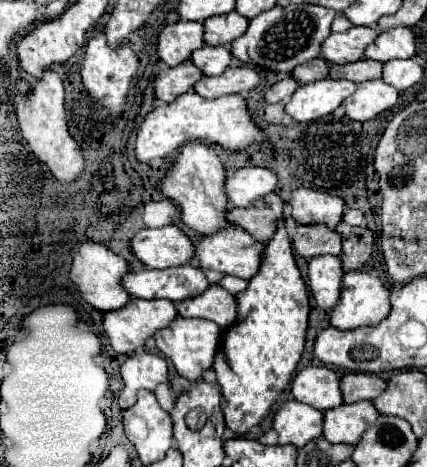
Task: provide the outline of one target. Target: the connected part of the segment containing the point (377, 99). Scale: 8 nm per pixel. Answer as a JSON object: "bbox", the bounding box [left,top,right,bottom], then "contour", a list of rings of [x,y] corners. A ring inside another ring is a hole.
{"bbox":[344,80,398,120],"contour":[[[368,80],[358,84],[358,90],[344,102],[346,116],[352,120],[372,120],[380,112],[392,108],[398,100],[398,90],[384,80]]]}

